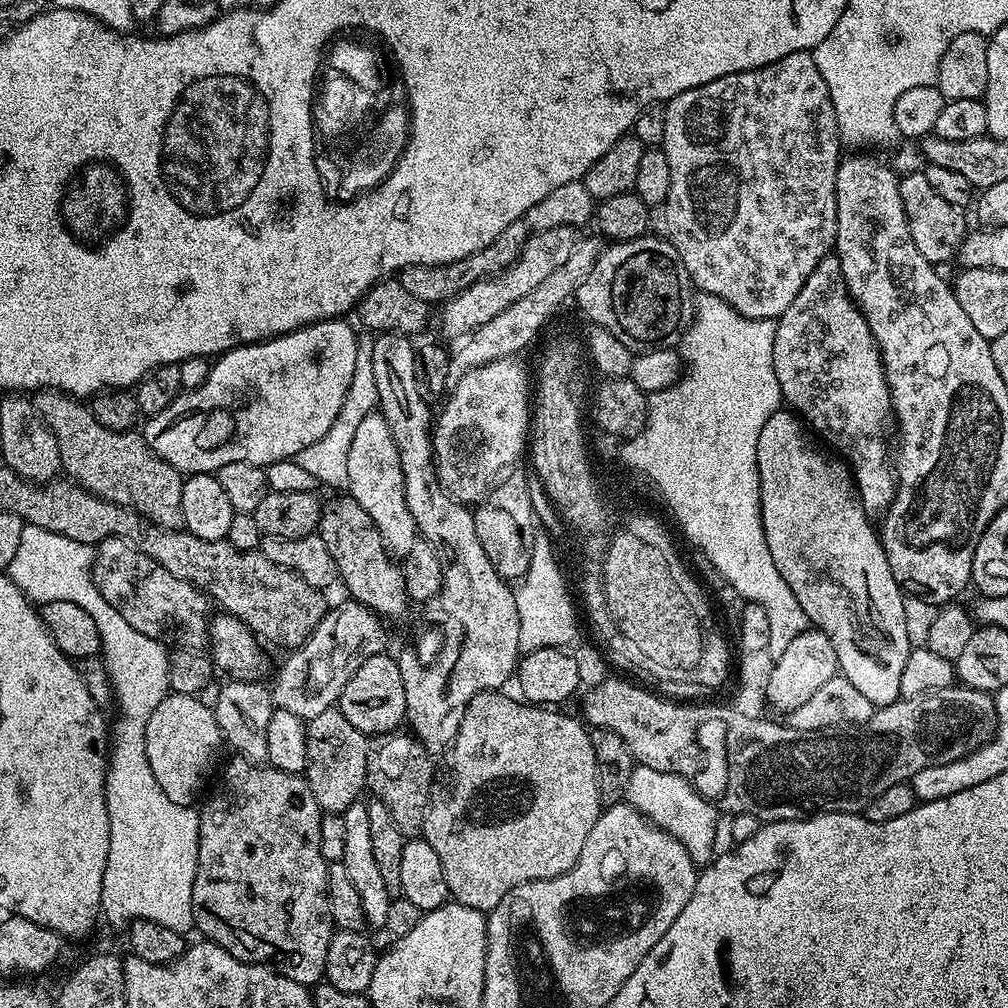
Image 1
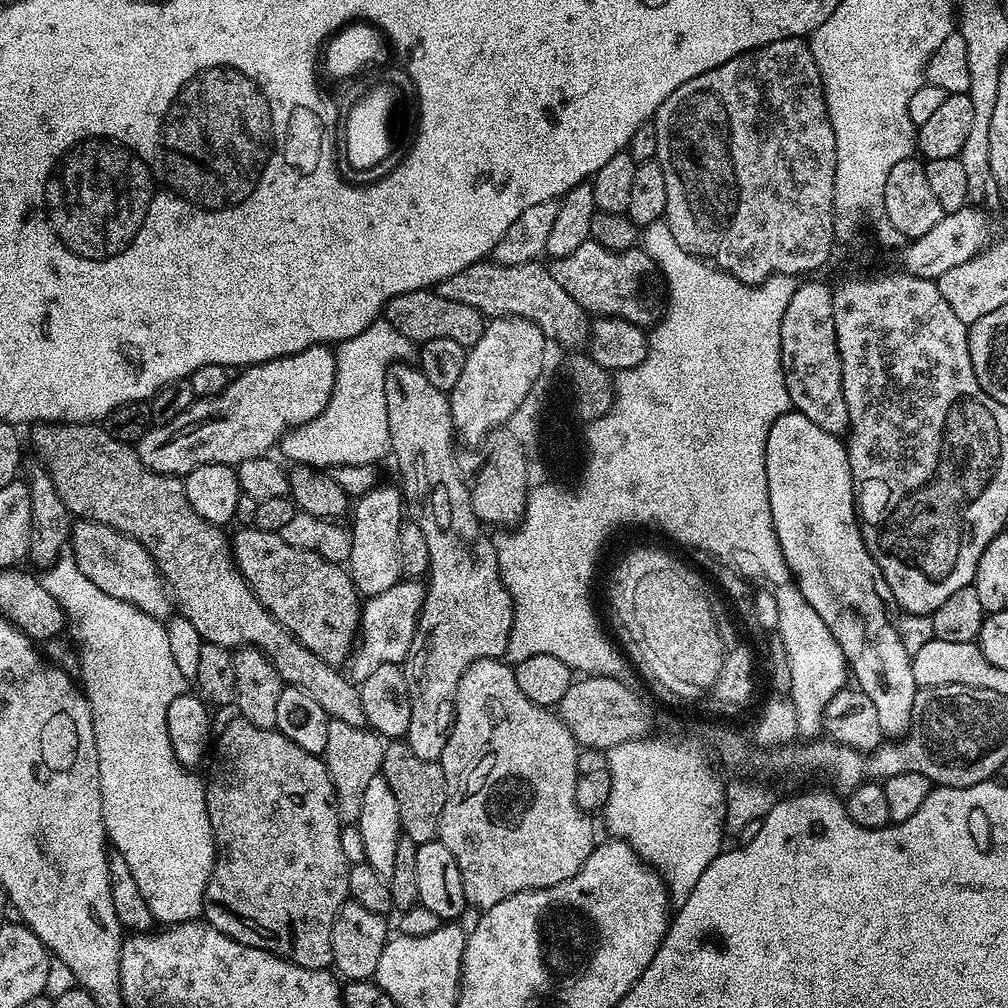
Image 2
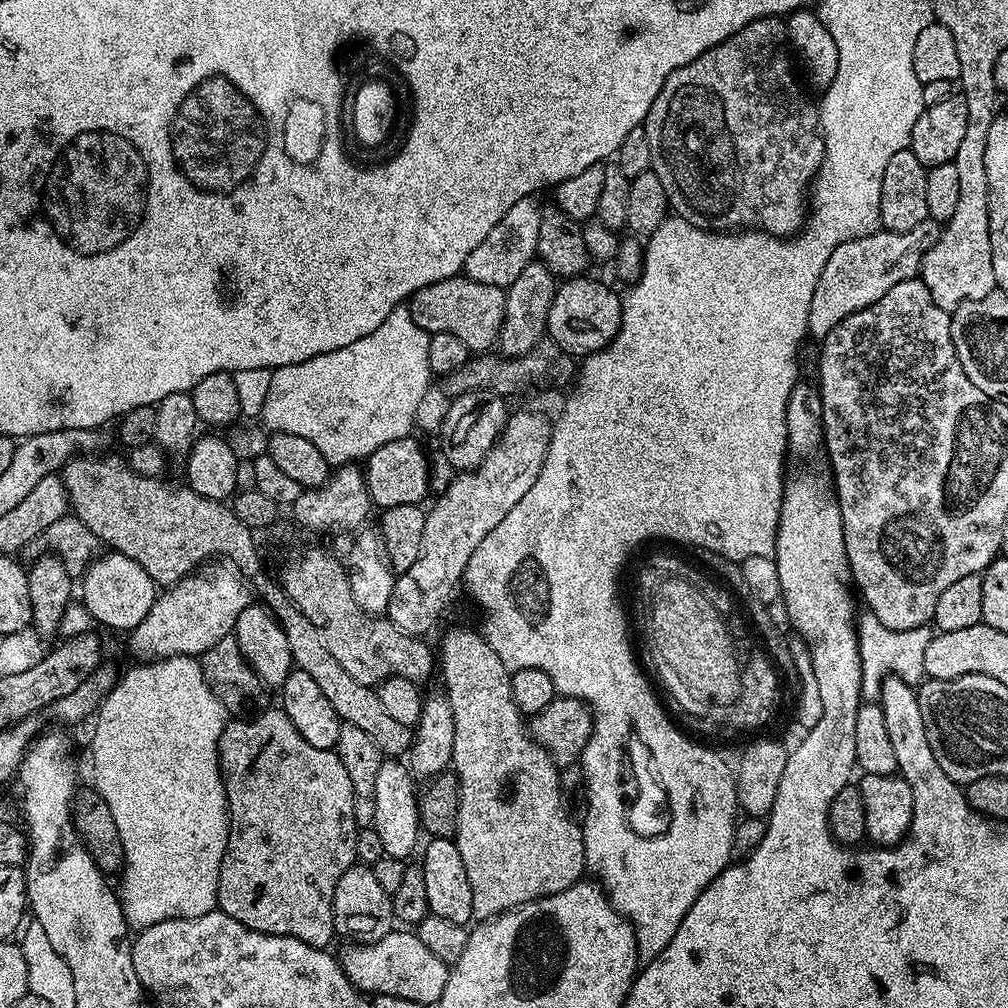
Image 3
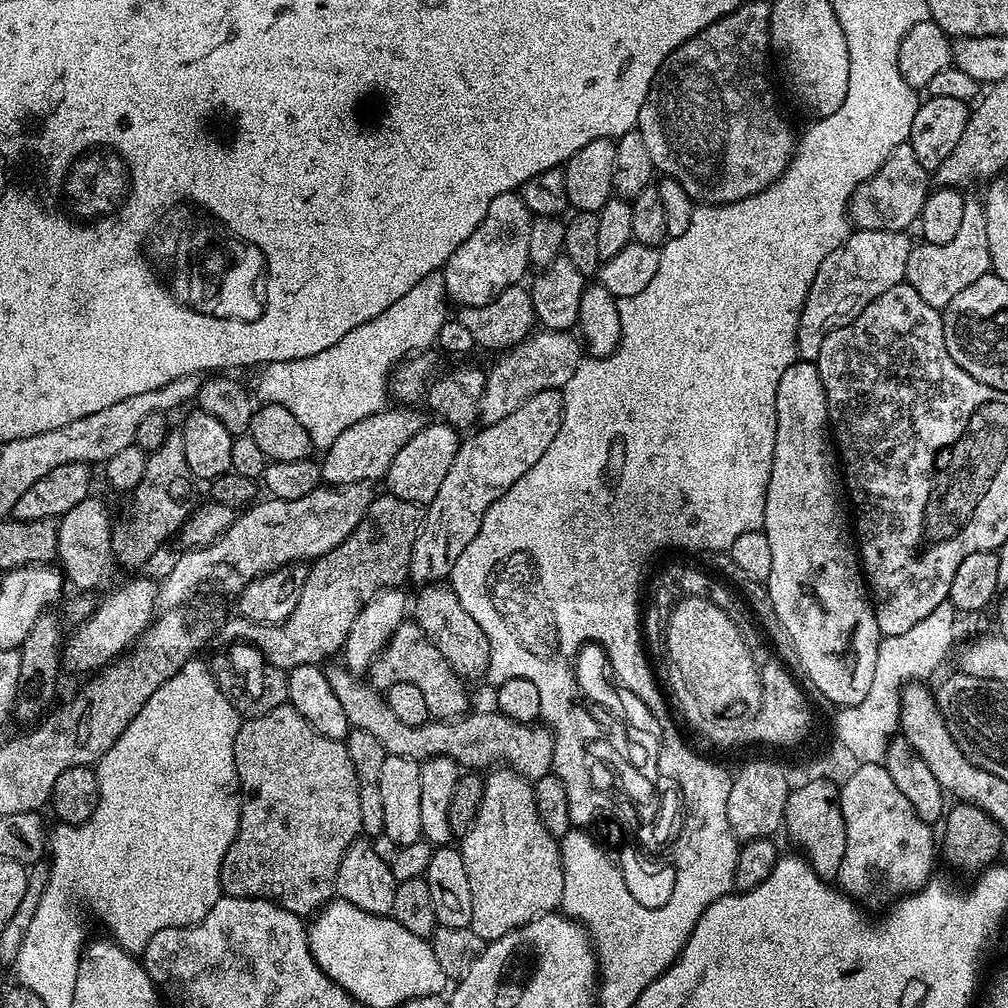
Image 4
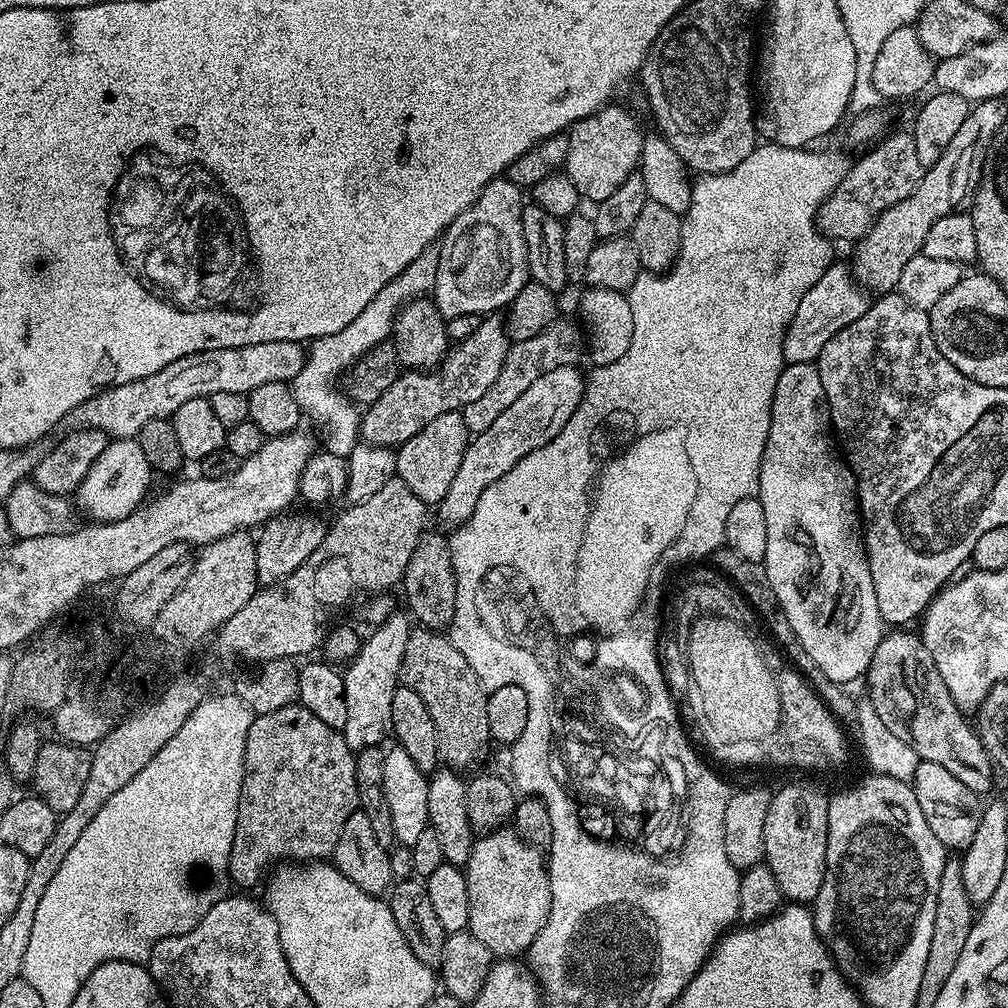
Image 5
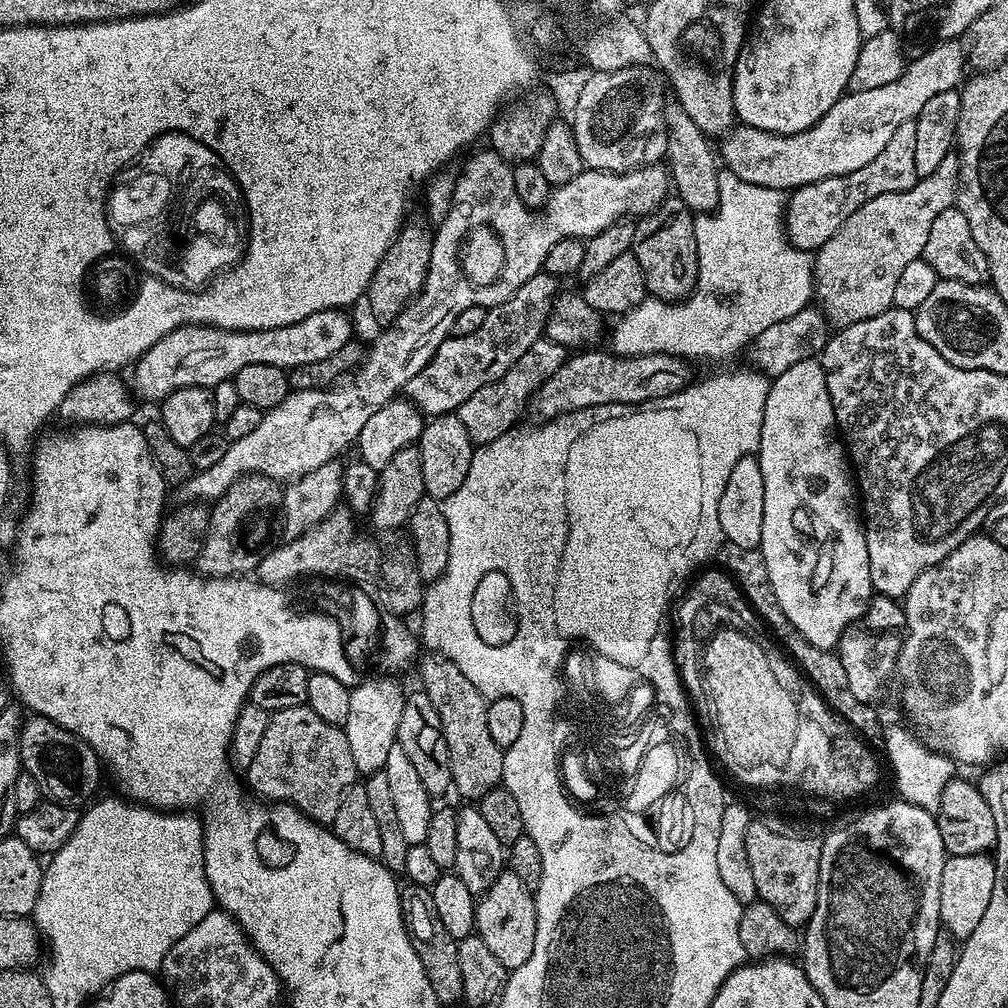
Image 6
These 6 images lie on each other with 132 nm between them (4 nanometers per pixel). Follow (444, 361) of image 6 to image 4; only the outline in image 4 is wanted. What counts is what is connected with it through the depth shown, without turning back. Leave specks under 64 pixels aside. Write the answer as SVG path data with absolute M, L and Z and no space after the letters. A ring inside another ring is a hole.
M389 406L370 418L362 418L362 422L354 422L350 430L342 430L323 453L324 460L319 461L321 481L328 486L383 481L390 470L390 462L394 462L394 454L398 454L426 423L425 417L420 417L416 411L412 406Z

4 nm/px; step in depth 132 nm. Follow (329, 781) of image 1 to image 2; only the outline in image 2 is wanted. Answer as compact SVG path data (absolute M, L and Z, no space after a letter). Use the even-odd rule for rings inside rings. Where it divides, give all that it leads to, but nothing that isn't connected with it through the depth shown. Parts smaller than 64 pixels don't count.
M329 719L322 759L336 791L336 809L341 825L352 826L357 823L362 794L370 778L381 775L380 767L385 747L385 741L367 727L359 728L350 726L350 722Z

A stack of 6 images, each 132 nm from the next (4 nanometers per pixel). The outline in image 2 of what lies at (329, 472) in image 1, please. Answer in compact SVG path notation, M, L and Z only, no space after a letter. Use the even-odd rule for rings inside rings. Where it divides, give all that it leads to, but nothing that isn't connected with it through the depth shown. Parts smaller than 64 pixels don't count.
M384 318L366 326L362 334L339 341L335 349L334 390L330 394L330 402L326 402L326 410L322 410L322 414L309 424L285 432L278 441L279 455L292 464L310 464L321 470L375 465L376 460L387 457L390 452L390 426L386 422L386 370L391 364L407 361L411 352L413 355L414 344Z

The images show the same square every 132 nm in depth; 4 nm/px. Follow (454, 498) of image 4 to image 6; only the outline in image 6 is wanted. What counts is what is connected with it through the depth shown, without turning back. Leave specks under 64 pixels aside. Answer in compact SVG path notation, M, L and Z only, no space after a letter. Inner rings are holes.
M580 350L569 355L550 378L535 392L530 401L531 411L536 411L541 421L552 420L555 416L564 416L574 410L586 410L590 406L602 406L603 404L646 404L650 400L661 400L663 396L669 396L679 392L689 383L689 361L683 356L671 356L665 352L645 352L643 354L613 354L605 350Z

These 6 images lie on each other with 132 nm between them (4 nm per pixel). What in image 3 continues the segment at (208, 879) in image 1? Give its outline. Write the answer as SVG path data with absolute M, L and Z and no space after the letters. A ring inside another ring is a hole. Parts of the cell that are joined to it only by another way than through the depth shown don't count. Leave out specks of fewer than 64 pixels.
M265 707L257 711L253 720L244 718L229 719L222 730L222 738L218 742L218 758L220 759L220 777L224 783L224 793L228 799L228 841L224 857L220 863L218 874L218 890L216 891L216 908L230 914L237 922L242 922L250 930L258 930L262 934L289 936L298 938L315 948L327 949L332 936L337 935L334 926L332 903L334 902L334 886L338 886L338 878L346 874L346 870L357 863L356 858L356 819L354 818L354 786L350 786L350 774L346 774L346 766L342 766L342 758L335 750L318 750L318 746L310 746L298 730L294 730L294 722L284 713L283 707Z

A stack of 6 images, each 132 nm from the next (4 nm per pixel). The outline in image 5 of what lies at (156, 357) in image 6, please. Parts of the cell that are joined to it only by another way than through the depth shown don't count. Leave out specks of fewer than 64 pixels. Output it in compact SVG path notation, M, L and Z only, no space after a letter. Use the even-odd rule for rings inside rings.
M301 341L258 342L258 346L242 346L226 350L206 350L190 354L162 366L158 374L138 378L134 382L113 384L94 394L82 406L74 406L66 414L63 427L68 430L97 428L109 438L135 438L146 422L166 420L173 416L190 398L213 396L221 390L247 394L265 382L290 382L302 370L306 348Z

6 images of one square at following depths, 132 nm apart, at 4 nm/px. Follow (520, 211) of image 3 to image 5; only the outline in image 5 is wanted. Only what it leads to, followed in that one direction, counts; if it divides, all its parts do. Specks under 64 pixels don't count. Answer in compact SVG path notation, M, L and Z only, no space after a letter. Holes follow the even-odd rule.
M505 178L491 180L465 212L443 233L438 278L434 289L441 316L492 314L507 309L529 282L526 242L520 221L521 189Z

